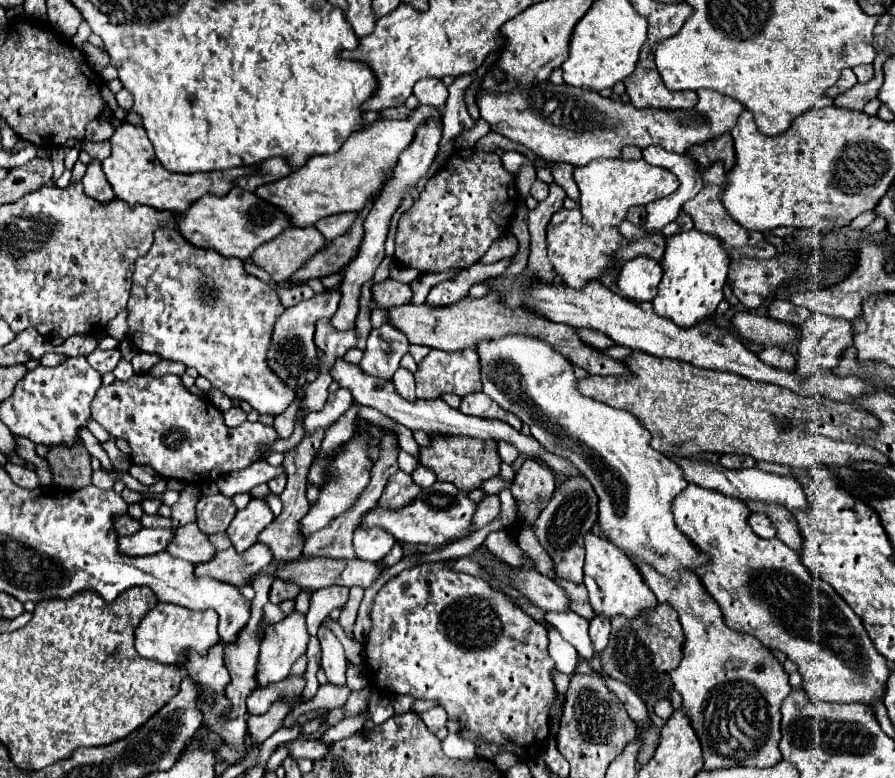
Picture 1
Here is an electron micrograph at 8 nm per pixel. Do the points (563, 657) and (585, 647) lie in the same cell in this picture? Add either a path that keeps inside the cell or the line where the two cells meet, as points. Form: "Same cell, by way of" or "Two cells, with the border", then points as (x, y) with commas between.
Two cells, with the border (548, 625), (555, 627), (560, 632), (560, 635), (576, 648), (578, 655)

